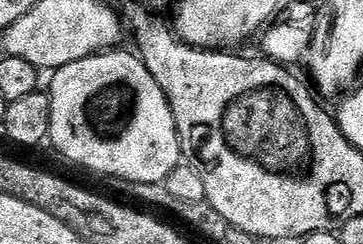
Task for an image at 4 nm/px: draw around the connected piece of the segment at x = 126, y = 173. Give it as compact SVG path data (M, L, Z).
M108 51L105 53L94 53L91 57L85 59L77 59L77 63L69 63L65 67L54 70L49 86L51 94L51 135L50 140L55 141L55 145L72 161L75 165L84 165L87 169L92 169L95 173L108 173L111 177L120 177L123 183L153 183L158 185L166 182L167 176L176 169L181 163L183 157L183 143L179 140L179 131L175 116L171 110L169 99L165 95L165 91L161 91L161 87L157 83L157 79L153 79L153 75L149 75L149 71L145 67L145 63L134 52L119 53L120 51Z

